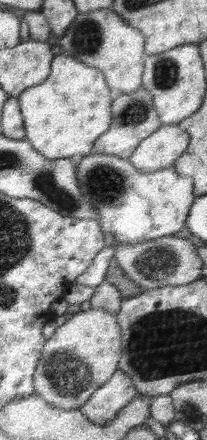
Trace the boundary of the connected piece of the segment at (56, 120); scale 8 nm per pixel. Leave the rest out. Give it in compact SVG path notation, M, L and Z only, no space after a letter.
M64 53L55 55L50 78L42 84L27 89L17 97L20 113L24 118L24 138L47 159L70 158L74 165L82 161L82 157L91 154L93 142L101 138L113 123L113 100L115 93L105 83L103 73L90 65L83 64L73 56Z

